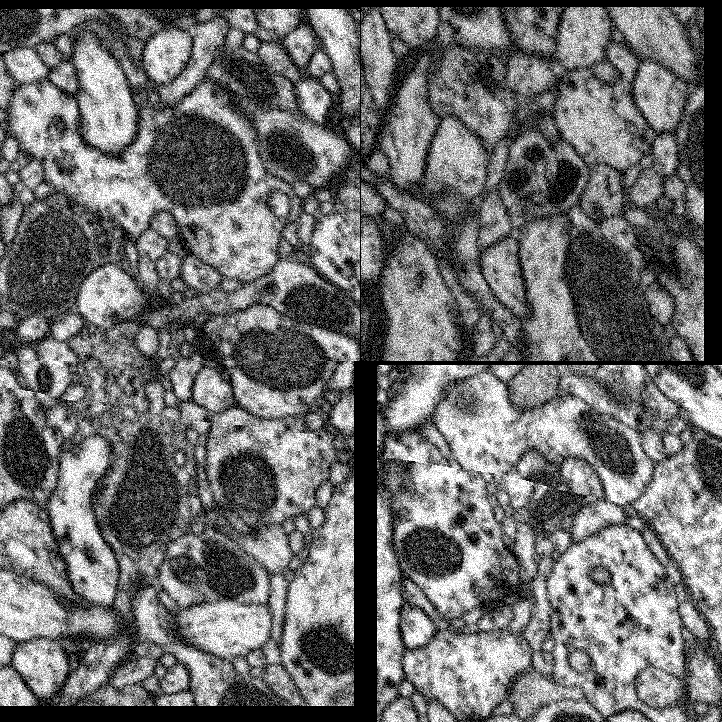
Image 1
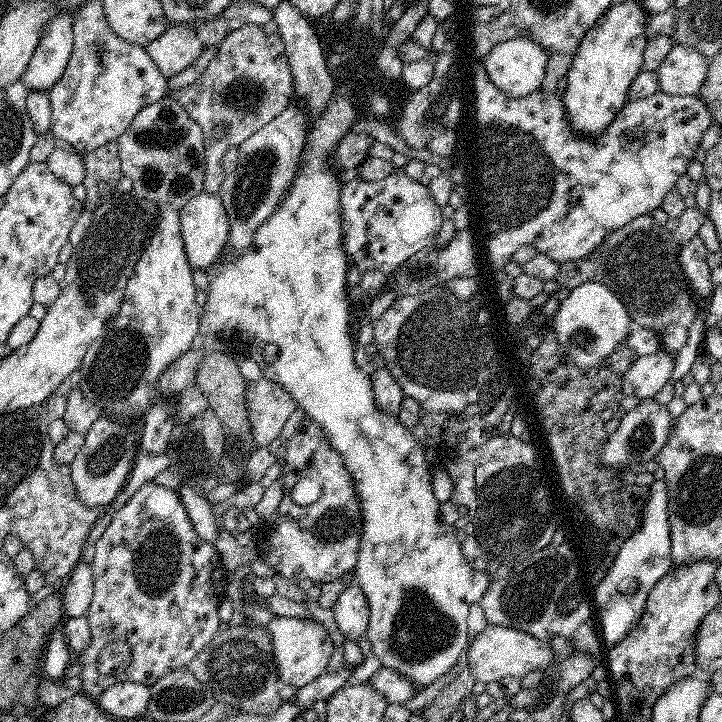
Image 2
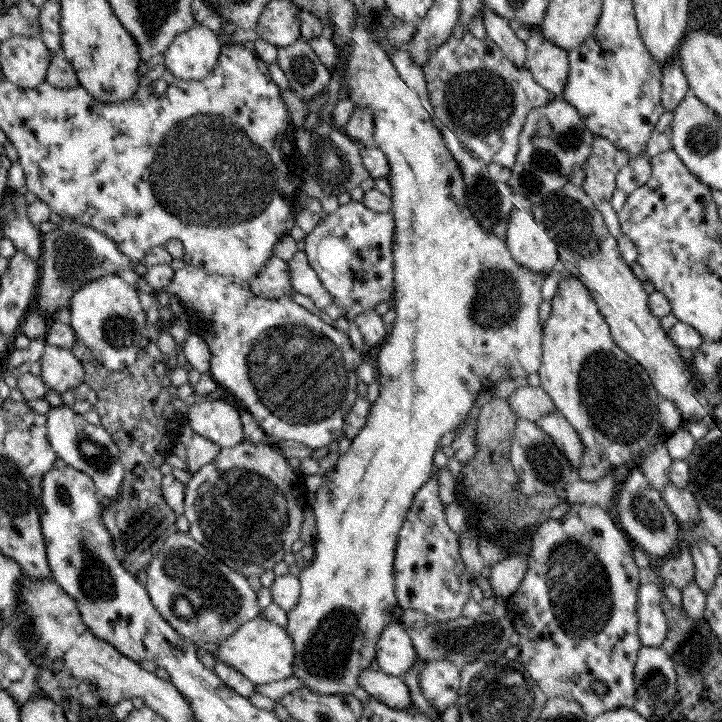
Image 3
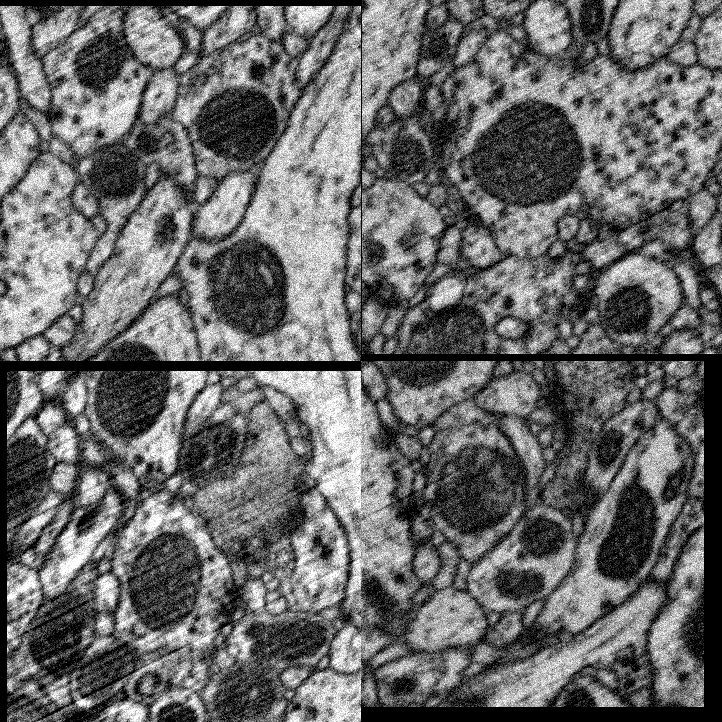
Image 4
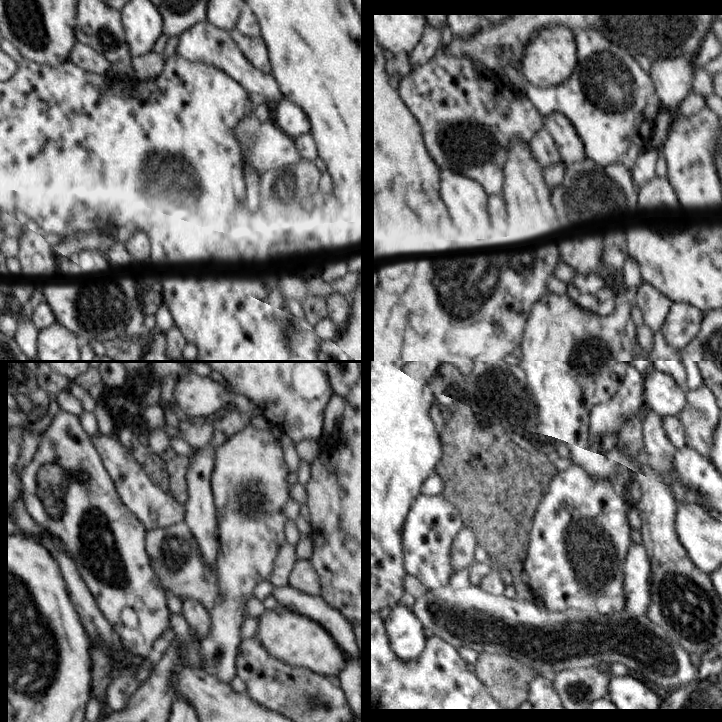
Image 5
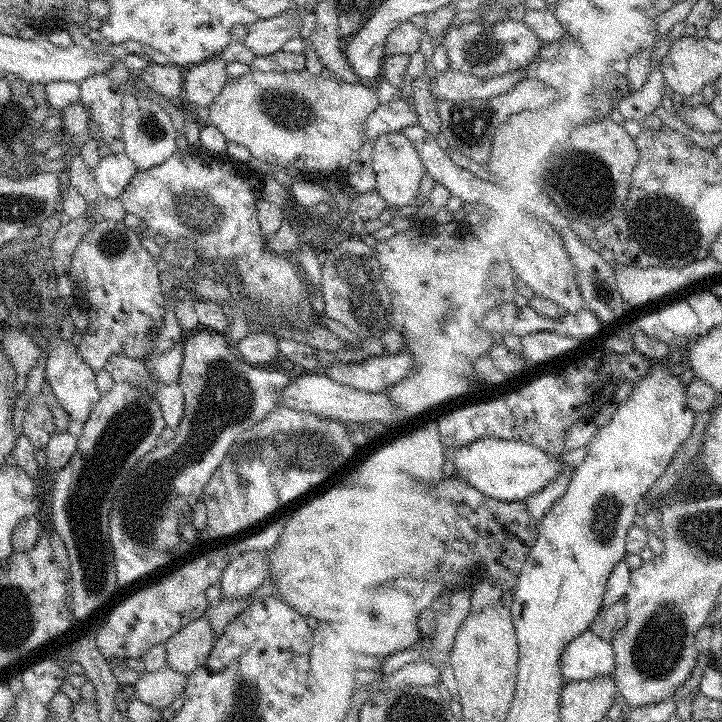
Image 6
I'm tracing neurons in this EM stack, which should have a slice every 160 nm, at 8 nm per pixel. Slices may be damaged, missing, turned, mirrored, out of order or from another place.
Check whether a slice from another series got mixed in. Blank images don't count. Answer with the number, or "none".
6

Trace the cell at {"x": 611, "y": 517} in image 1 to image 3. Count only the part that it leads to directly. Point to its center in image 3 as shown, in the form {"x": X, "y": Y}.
{"x": 506, "y": 576}

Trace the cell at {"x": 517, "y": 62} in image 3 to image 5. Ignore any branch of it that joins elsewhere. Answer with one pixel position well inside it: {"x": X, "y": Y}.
{"x": 464, "y": 22}

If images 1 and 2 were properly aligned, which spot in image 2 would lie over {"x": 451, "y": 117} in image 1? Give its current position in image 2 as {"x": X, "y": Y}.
{"x": 258, "y": 92}

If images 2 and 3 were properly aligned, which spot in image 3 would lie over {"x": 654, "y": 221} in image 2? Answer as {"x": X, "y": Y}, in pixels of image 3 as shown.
{"x": 65, "y": 214}

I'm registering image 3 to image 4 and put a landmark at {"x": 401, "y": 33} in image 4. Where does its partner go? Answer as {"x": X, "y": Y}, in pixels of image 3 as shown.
{"x": 333, "y": 53}

